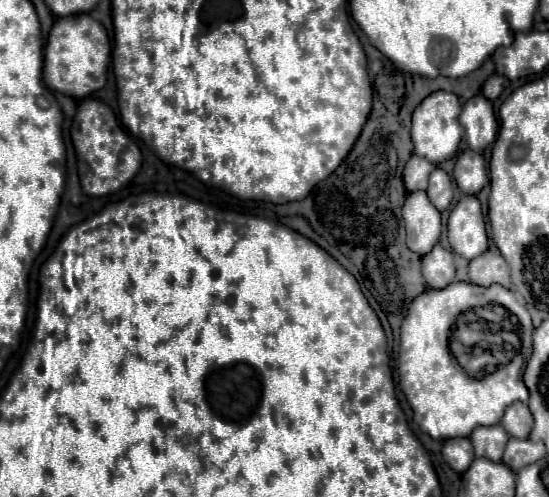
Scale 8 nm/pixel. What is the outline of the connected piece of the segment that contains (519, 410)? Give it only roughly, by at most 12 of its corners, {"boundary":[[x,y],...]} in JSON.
{"boundary":[[525,403],[505,409],[501,425],[511,437],[527,439],[533,417]]}

